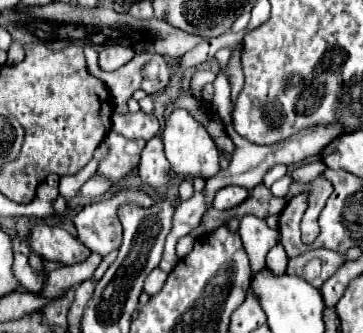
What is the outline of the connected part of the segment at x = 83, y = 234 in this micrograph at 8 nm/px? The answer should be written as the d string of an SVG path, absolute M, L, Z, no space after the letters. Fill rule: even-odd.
M123 188L113 194L109 200L97 200L87 204L77 216L75 216L75 228L77 238L91 250L101 256L107 256L109 252L117 250L121 246L121 222L117 216L117 208L125 202L137 204L137 206L151 206L155 200L145 194L141 188Z

